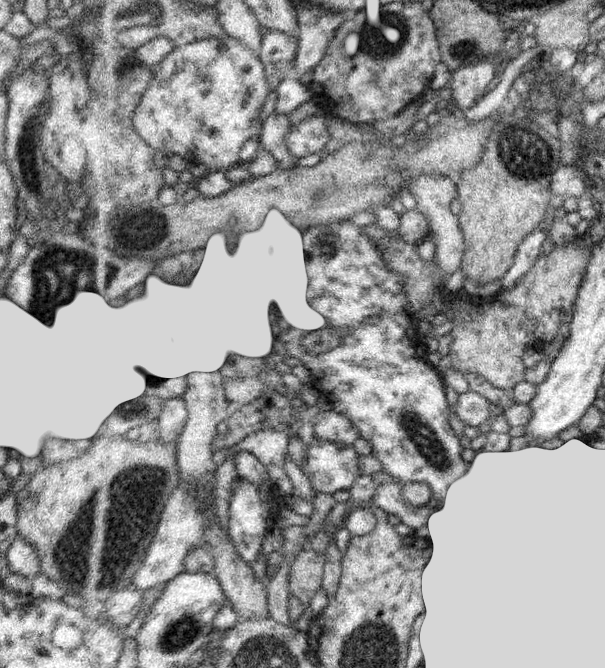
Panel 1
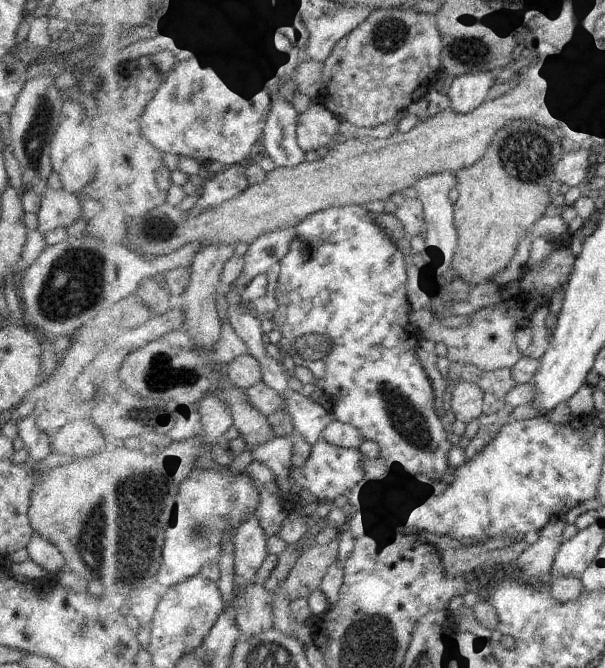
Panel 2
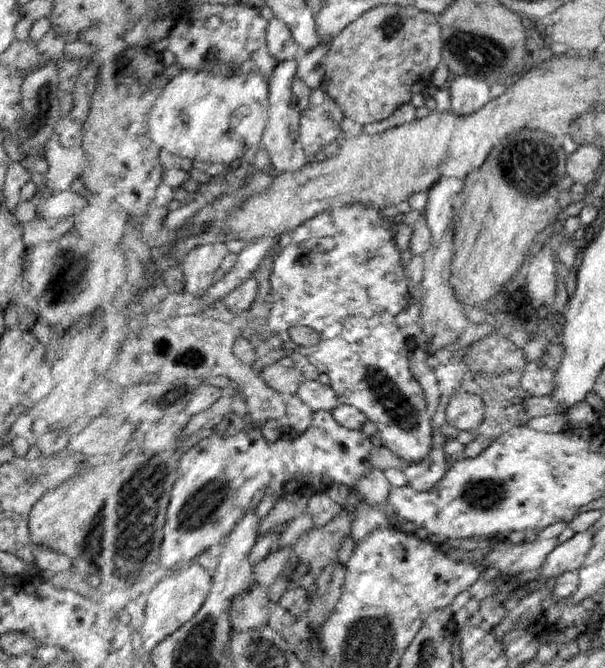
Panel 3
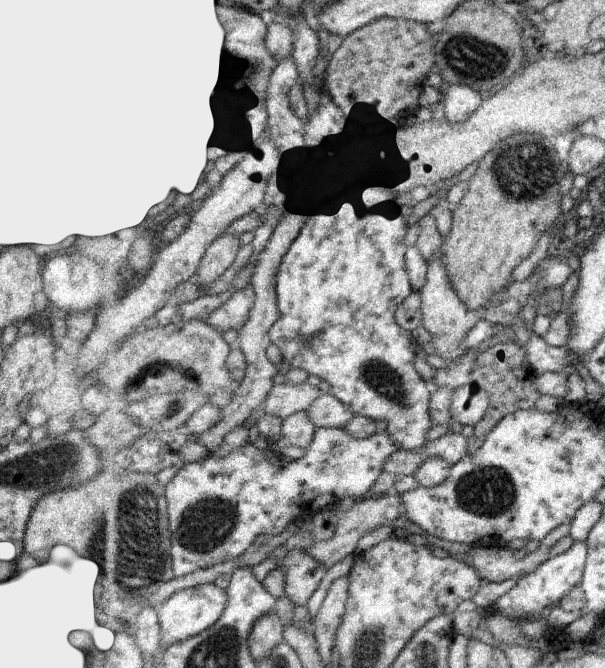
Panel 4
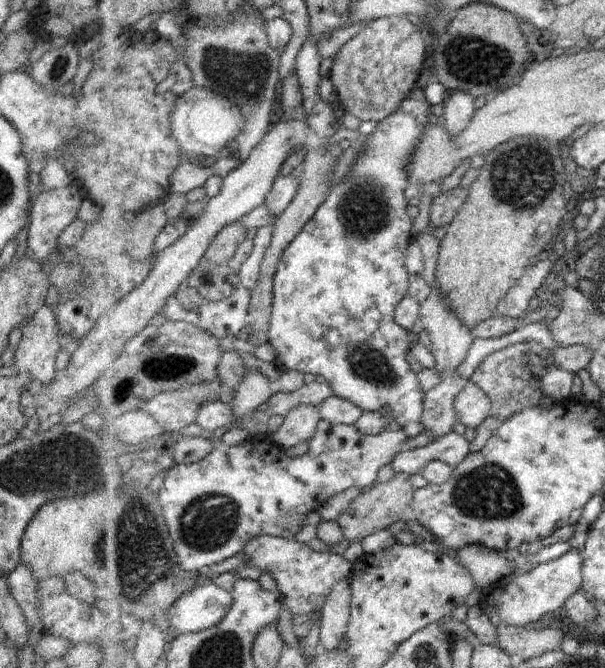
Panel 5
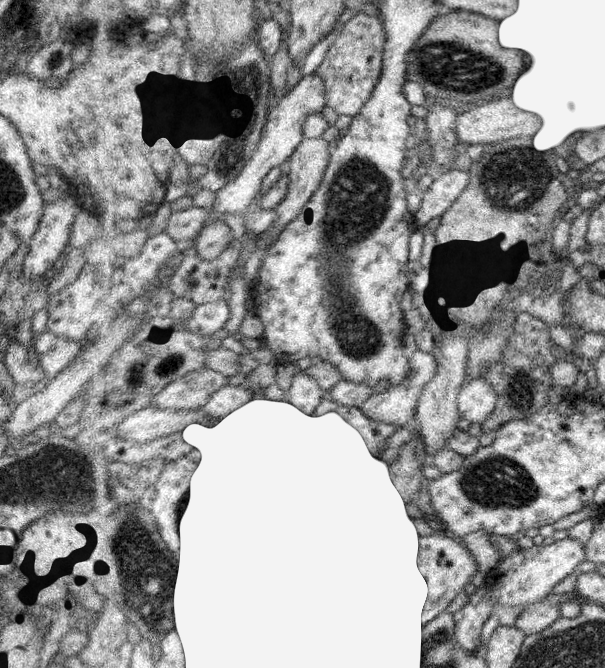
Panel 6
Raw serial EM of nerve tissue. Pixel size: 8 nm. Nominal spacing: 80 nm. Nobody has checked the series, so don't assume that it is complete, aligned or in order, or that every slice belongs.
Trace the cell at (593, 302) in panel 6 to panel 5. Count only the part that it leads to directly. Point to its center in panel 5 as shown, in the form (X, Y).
(581, 322)

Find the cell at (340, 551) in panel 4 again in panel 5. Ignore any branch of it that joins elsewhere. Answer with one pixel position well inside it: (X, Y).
(373, 511)

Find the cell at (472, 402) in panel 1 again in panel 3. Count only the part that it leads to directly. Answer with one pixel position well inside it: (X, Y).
(467, 412)

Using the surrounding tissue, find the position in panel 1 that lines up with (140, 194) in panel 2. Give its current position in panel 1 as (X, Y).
(130, 192)

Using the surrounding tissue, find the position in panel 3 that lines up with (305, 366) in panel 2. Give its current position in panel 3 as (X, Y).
(304, 353)

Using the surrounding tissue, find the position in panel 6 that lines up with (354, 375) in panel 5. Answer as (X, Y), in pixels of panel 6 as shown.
(352, 361)

